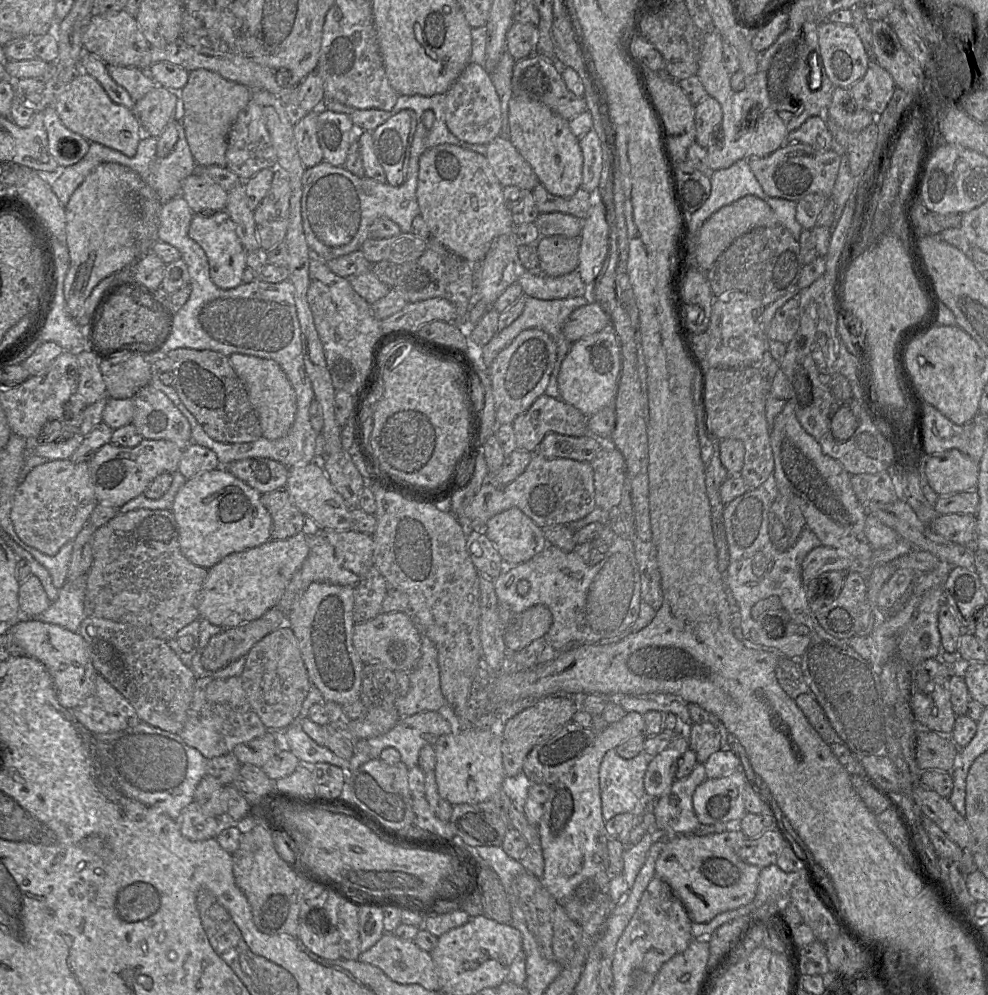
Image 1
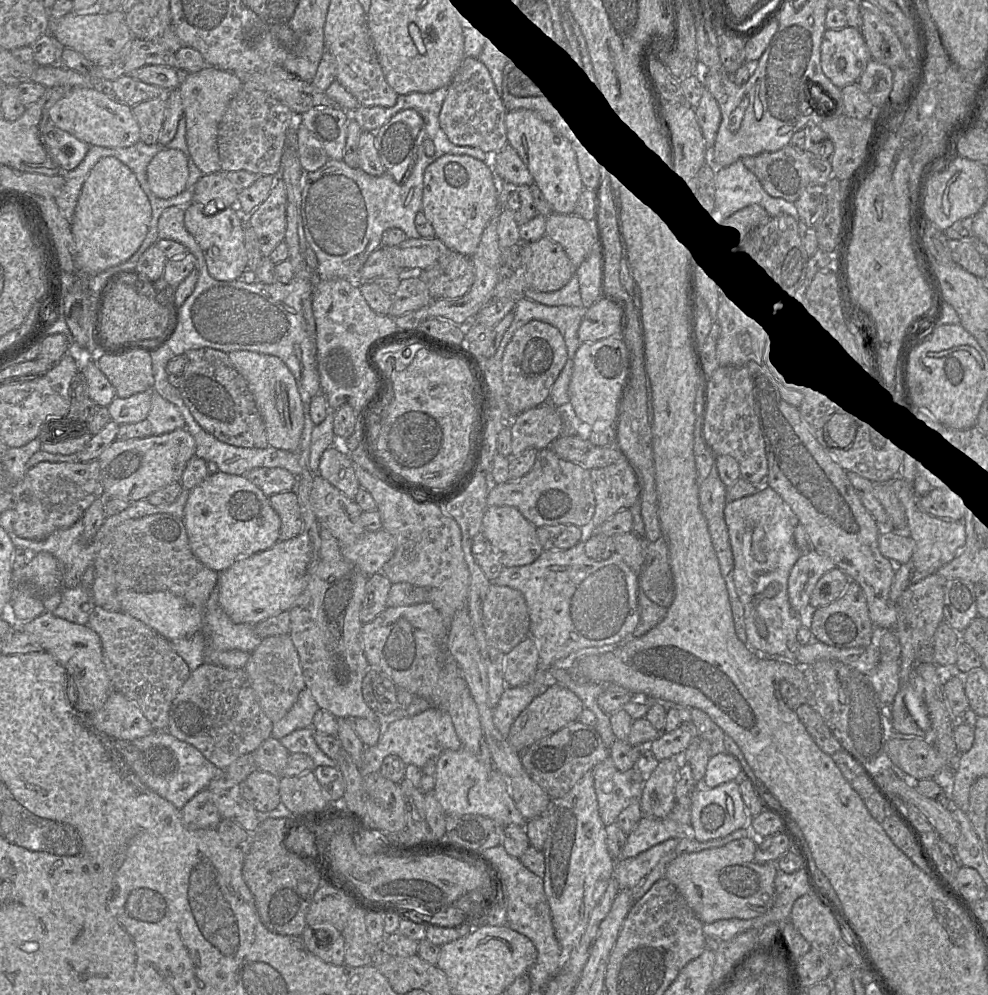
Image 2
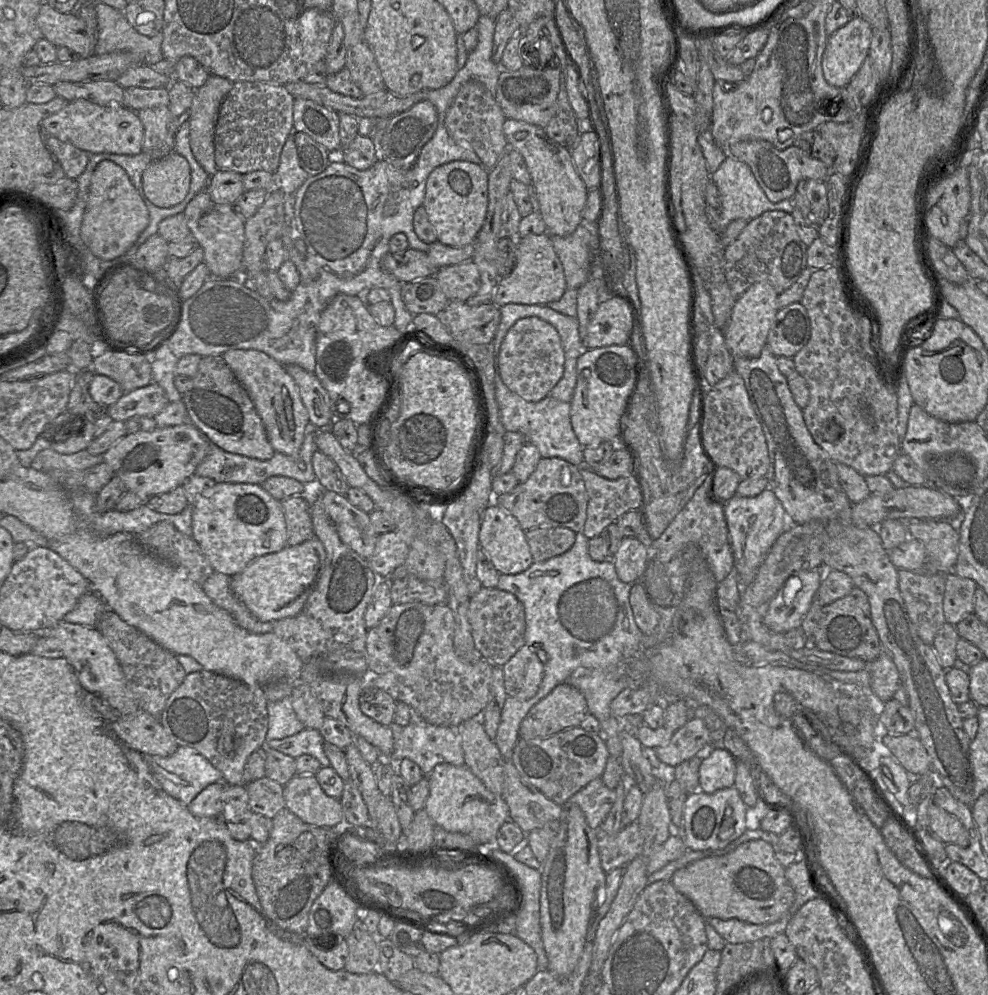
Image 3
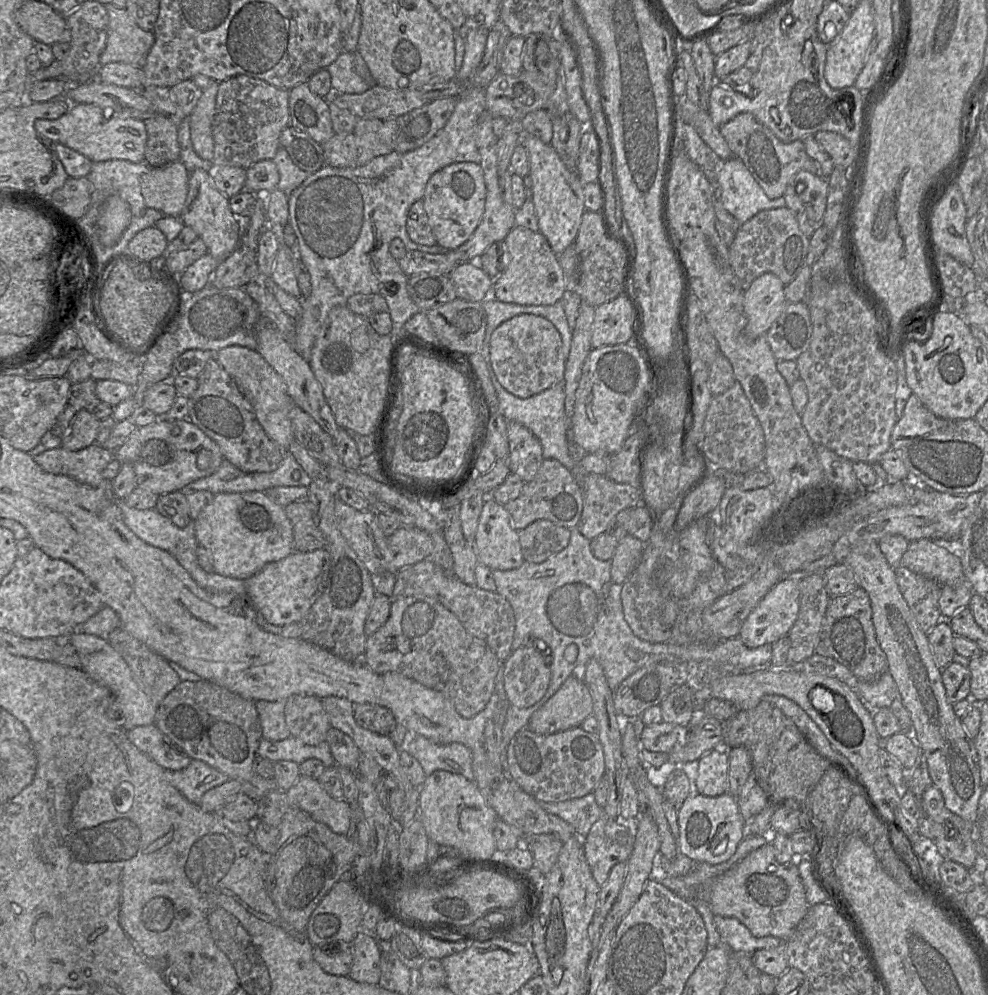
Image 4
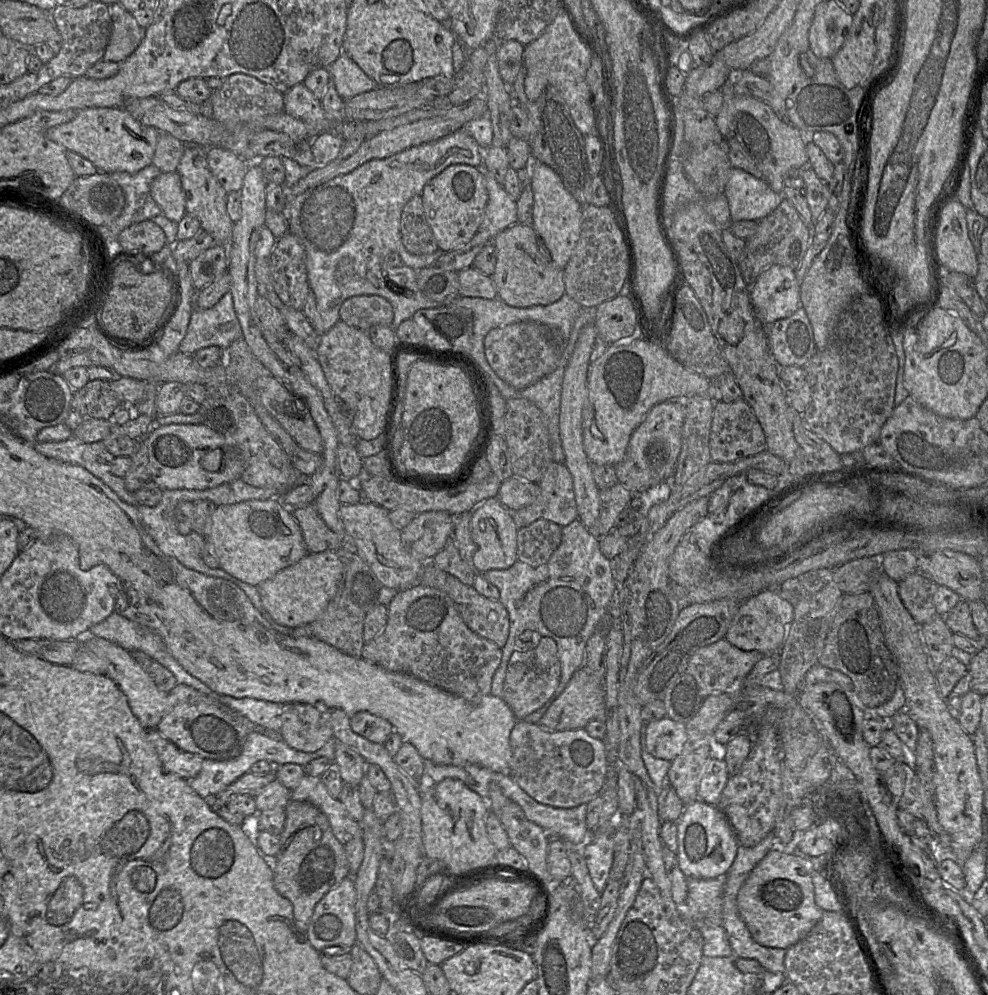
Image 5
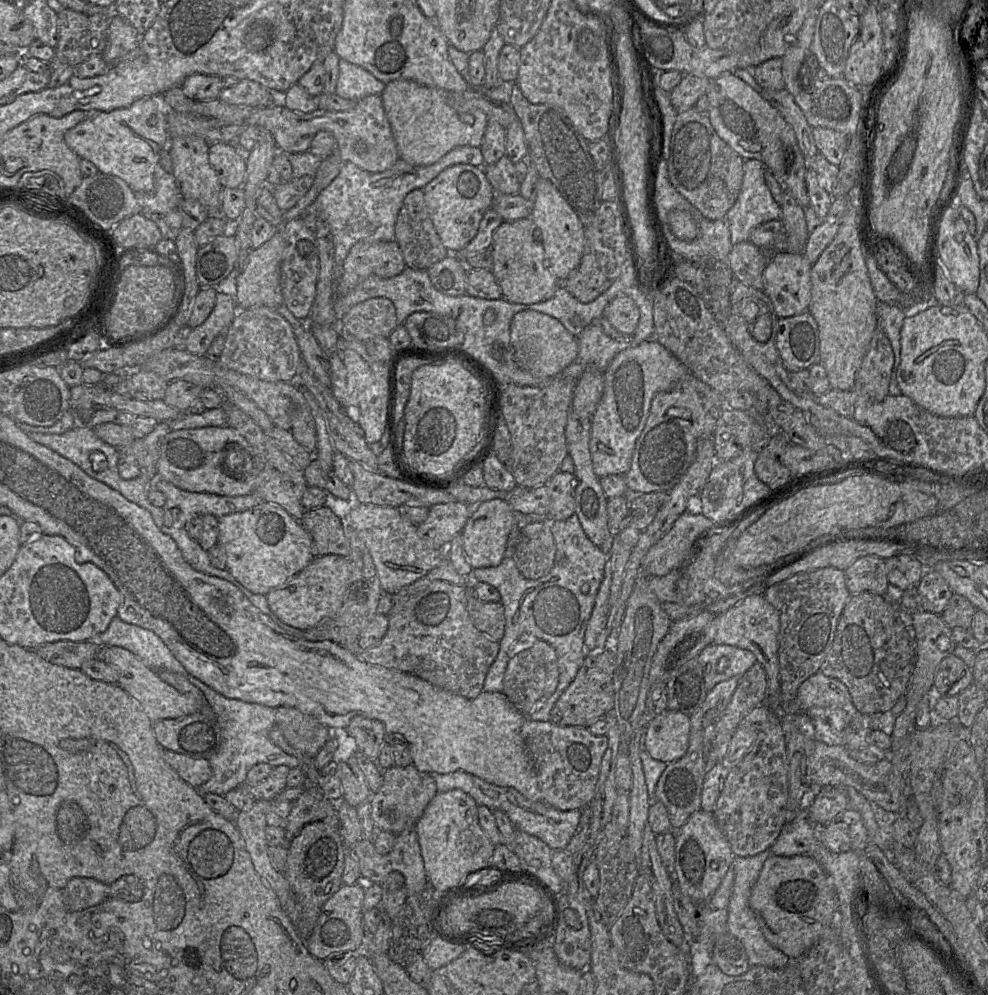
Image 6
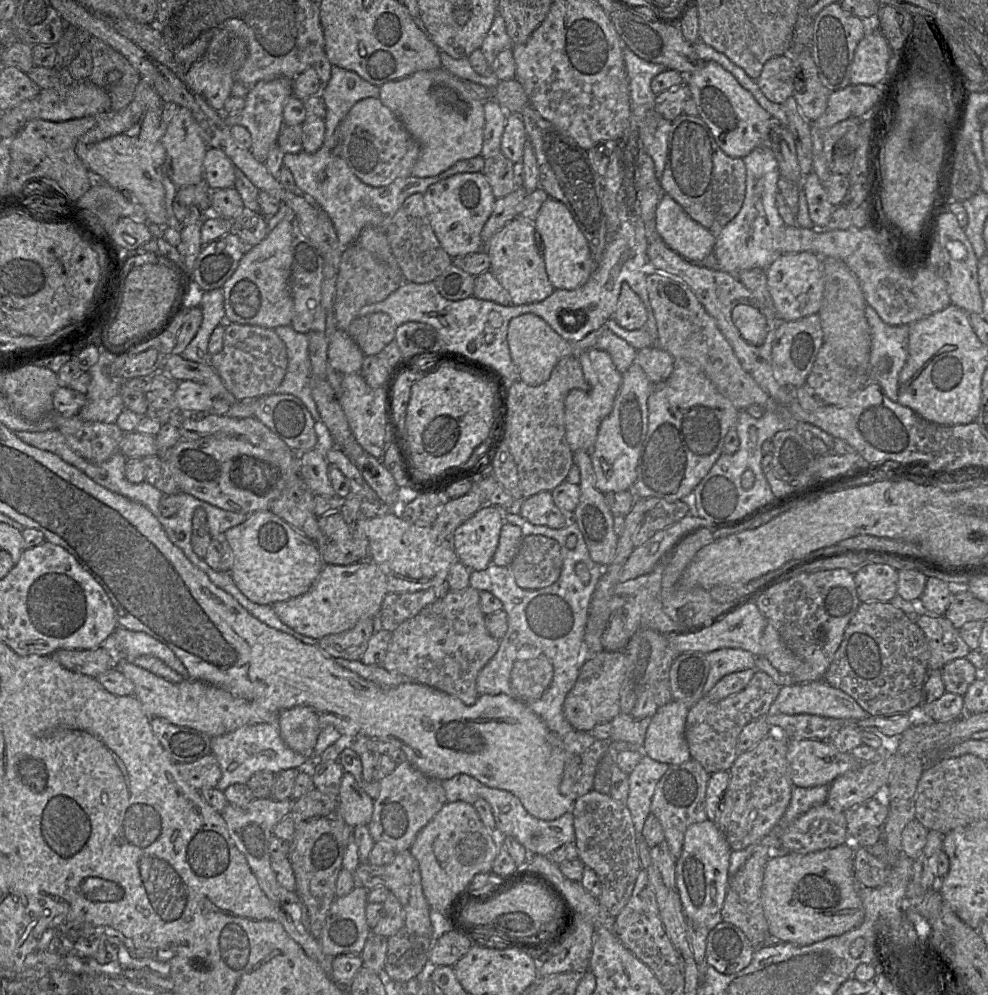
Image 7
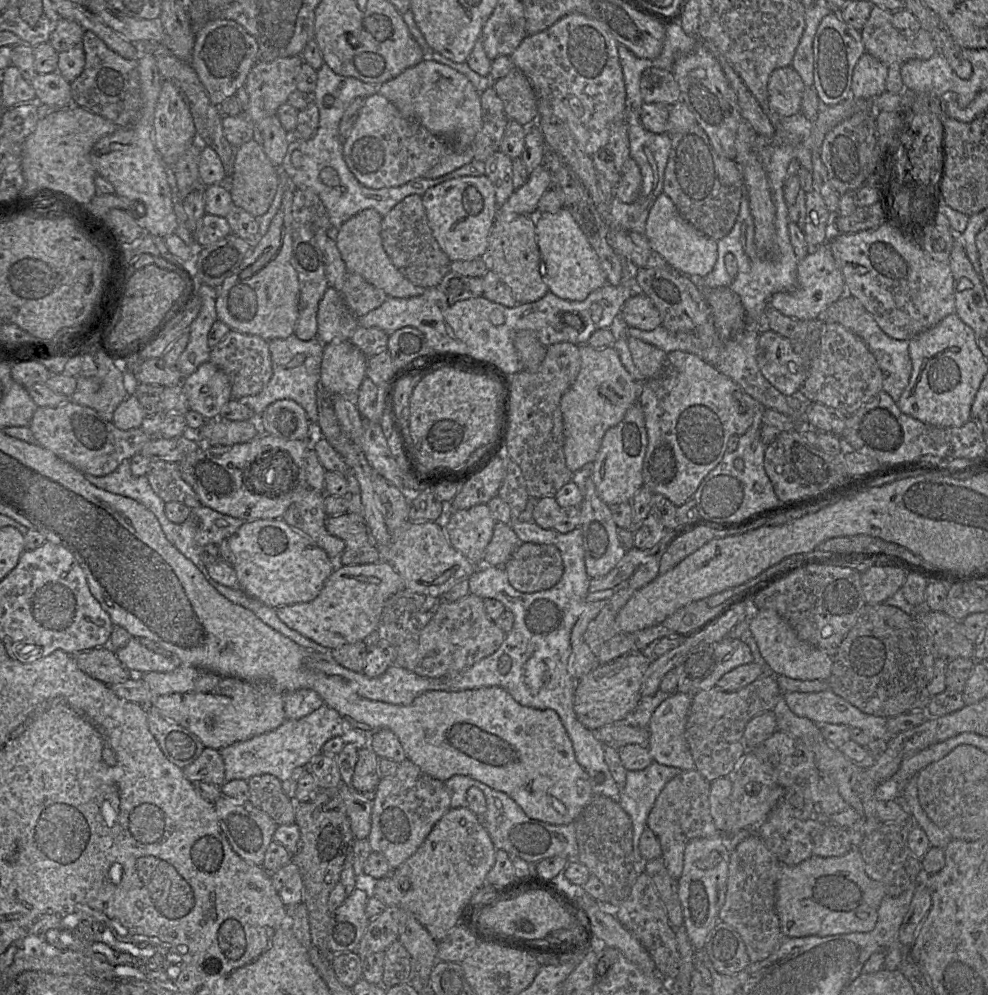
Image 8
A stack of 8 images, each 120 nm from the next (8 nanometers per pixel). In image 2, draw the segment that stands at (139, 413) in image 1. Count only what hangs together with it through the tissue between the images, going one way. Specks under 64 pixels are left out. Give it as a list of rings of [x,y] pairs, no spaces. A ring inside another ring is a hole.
[[[155,391],[151,396],[151,408],[147,420],[152,426],[152,435],[162,435],[186,428],[186,423],[178,408]]]

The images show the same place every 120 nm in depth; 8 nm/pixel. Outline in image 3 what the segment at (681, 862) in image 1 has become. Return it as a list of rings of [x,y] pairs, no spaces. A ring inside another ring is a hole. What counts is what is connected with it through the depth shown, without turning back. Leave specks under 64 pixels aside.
[[[757,839],[747,841],[723,856],[711,856],[691,862],[675,871],[670,882],[705,919],[739,919],[751,924],[770,924],[781,919],[794,901],[794,891],[785,877],[785,869],[776,860],[773,845]]]

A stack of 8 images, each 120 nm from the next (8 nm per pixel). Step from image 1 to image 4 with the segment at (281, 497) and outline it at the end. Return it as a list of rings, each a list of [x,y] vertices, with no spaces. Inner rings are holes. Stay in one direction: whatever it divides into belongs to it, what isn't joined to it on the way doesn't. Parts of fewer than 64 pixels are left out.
[[[298,500],[284,507],[294,538],[294,551],[311,552],[326,548],[323,533],[313,517],[313,505],[308,500]]]

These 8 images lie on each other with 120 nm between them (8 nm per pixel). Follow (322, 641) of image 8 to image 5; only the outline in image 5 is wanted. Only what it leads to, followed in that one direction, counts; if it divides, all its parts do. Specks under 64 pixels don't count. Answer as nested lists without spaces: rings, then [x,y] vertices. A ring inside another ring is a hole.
[[[332,551],[308,553],[296,564],[278,572],[257,587],[264,609],[279,625],[296,628],[312,623],[326,609],[342,580],[342,558]]]

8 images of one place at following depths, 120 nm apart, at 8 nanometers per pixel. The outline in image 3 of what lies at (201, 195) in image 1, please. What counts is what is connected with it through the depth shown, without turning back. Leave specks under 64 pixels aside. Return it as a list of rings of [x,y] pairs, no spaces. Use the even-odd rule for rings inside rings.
[[[221,169],[210,176],[206,190],[214,202],[231,205],[245,191],[241,174]]]

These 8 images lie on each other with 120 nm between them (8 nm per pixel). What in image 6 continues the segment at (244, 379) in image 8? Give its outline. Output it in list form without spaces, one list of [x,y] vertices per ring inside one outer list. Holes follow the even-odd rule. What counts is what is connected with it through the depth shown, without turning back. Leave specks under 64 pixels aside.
[[[267,306],[240,309],[225,331],[219,363],[228,369],[269,382],[293,382],[301,370],[302,358],[290,323]]]

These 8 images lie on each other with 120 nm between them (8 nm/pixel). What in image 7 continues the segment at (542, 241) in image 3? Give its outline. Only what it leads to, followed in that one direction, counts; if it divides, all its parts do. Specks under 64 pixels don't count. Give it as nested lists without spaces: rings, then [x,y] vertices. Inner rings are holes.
[[[516,217],[497,231],[484,245],[490,258],[490,272],[507,291],[513,305],[541,302],[555,290],[548,279],[545,261],[538,250],[535,235],[533,221]]]

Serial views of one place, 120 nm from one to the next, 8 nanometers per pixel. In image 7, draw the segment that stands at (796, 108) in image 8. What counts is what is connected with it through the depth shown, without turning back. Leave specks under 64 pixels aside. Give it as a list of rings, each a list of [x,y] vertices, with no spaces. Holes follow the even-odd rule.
[[[790,54],[769,59],[756,82],[767,99],[782,104],[793,96],[795,66]]]

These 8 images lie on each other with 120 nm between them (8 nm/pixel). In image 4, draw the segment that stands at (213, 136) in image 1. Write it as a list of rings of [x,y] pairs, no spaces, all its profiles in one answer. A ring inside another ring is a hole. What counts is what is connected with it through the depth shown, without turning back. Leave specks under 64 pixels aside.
[[[213,81],[203,90],[195,108],[189,115],[193,148],[203,160],[212,162],[214,155],[213,121],[219,82]]]

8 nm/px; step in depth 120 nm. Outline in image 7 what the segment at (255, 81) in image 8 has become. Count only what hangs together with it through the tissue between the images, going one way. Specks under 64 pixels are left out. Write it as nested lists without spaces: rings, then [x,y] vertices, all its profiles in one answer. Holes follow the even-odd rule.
[[[277,77],[270,80],[261,80],[248,88],[245,104],[241,110],[233,111],[224,116],[226,123],[244,126],[251,135],[251,152],[254,157],[265,163],[270,148],[277,144],[280,130],[283,126],[283,107],[287,99],[293,95],[293,79]]]

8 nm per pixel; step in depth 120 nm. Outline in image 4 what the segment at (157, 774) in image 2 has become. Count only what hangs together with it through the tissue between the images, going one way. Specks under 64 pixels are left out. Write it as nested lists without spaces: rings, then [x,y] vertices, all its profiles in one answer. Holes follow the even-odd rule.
[[[195,759],[182,770],[165,770],[165,778],[188,801],[197,805],[204,793],[229,779],[207,763]]]

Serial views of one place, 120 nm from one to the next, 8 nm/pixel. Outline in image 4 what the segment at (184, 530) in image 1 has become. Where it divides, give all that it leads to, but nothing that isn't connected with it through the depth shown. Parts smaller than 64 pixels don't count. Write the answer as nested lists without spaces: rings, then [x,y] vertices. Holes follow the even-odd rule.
[[[260,491],[215,494],[213,501],[201,510],[195,520],[195,536],[199,545],[209,552],[214,573],[235,579],[245,580],[266,564],[279,561],[294,551],[292,524],[284,507]]]

